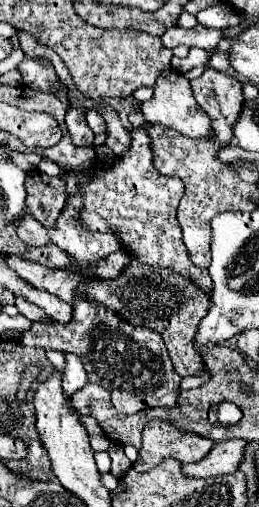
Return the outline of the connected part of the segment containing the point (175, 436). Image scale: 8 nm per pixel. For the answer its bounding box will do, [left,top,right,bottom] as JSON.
[133,419,215,471]

